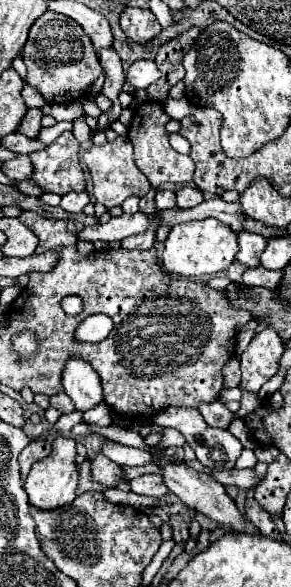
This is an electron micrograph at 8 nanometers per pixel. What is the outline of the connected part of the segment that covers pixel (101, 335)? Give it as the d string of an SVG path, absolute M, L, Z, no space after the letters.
M90 315L74 331L74 339L80 343L100 343L112 331L112 319L108 315Z

